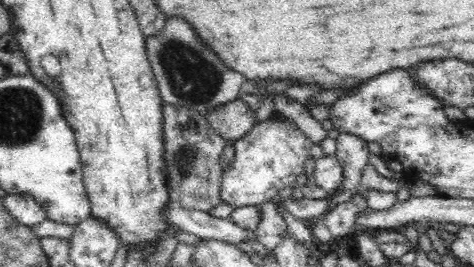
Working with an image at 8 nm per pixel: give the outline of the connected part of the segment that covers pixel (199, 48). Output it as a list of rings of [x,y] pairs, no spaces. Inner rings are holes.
[[[169,18],[157,36],[147,38],[147,56],[155,74],[162,102],[185,107],[203,117],[223,104],[239,98],[245,76],[227,68],[197,36],[183,18]]]

